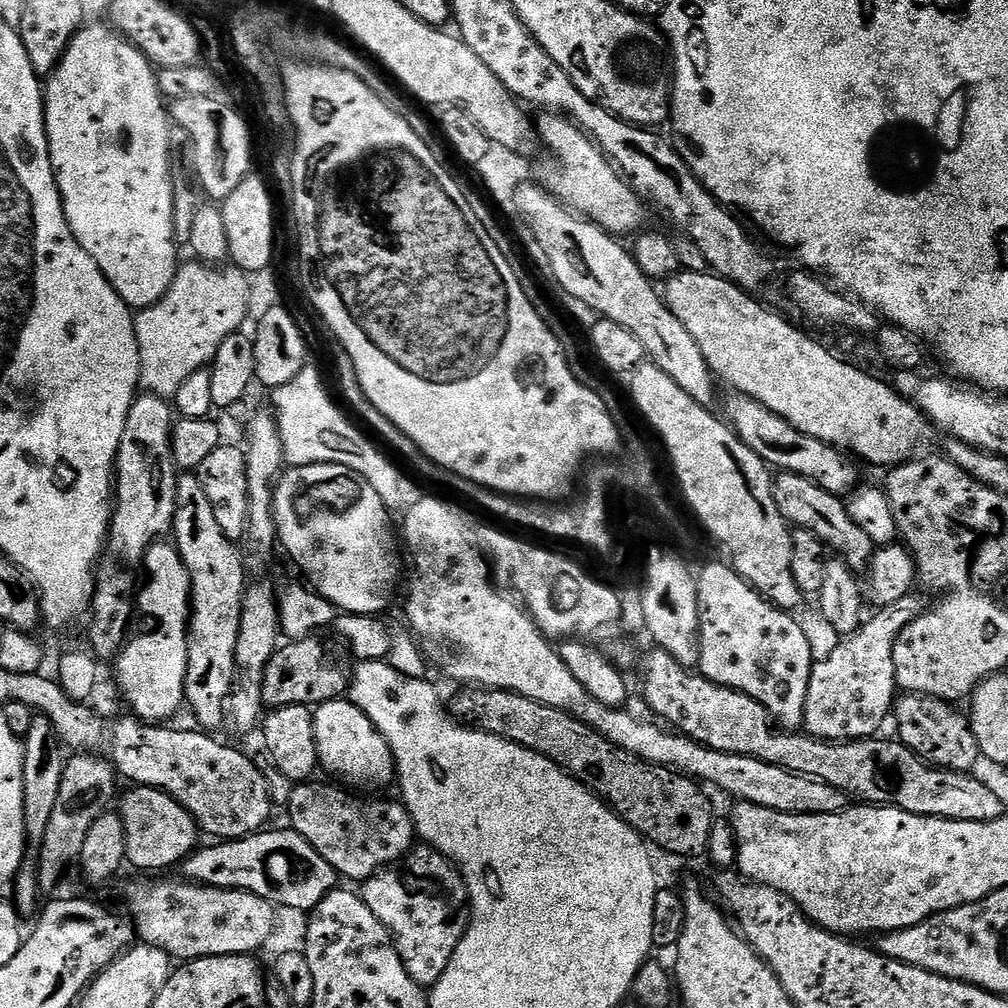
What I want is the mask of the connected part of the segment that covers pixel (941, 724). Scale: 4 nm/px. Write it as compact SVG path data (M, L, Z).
M915 694L901 695L899 699L895 701L894 704L894 720L896 718L896 728L898 731L900 731L900 733L898 733L898 739L900 743L906 745L906 747L908 747L908 749L910 749L910 751L912 751L912 753L915 756L919 756L920 759L923 760L925 764L931 764L933 768L943 768L945 772L971 773L973 769L975 769L972 767L974 767L975 764L978 762L981 763L982 755L980 753L980 746L978 744L978 738L976 737L976 735L974 735L974 733L972 733L972 726L969 717L965 715L965 713L963 716L963 714L960 713L959 710L956 708L959 707L953 706L947 700L939 700L938 698L934 698L933 696L918 696Z

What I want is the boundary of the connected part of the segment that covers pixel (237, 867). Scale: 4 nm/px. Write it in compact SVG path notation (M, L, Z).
M261 830L253 832L251 836L243 836L241 840L225 840L223 842L212 842L209 848L197 847L187 860L183 861L183 875L189 881L197 884L207 884L209 888L237 888L243 892L254 894L258 898L267 900L273 906L297 907L306 913L312 911L326 898L326 894L335 892L338 887L338 873L306 838L302 838L294 831L268 832Z

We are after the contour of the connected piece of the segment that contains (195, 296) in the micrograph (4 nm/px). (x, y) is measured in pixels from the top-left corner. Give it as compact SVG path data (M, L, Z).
M203 262L191 263L181 263L177 267L170 290L157 304L139 309L134 316L136 341L140 351L140 388L154 396L174 398L182 382L186 382L186 378L190 378L190 374L199 368L208 368L218 354L218 346L222 346L222 342L226 342L226 338L235 332L241 331L248 320L249 277L235 266L217 270Z

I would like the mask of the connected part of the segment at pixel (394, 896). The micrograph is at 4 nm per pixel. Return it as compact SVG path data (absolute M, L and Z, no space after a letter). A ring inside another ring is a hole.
M416 846L395 864L380 868L373 876L367 877L363 884L362 895L366 906L370 906L374 918L382 922L382 926L392 937L396 952L402 958L402 964L406 966L406 972L424 989L431 989L432 985L440 981L442 974L446 974L446 966L450 966L450 958L454 958L454 950L458 950L458 942L468 928L470 905L468 887L462 874L437 848Z

